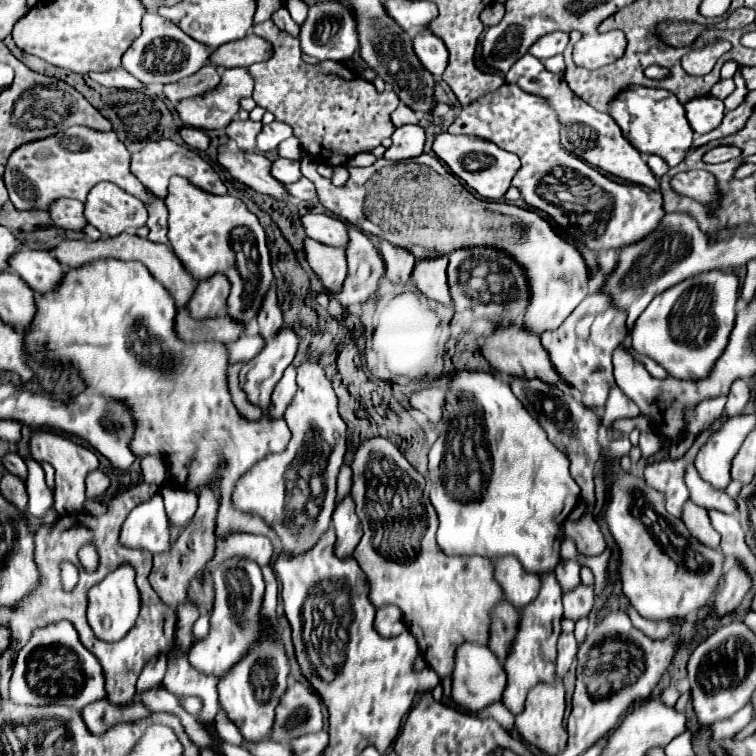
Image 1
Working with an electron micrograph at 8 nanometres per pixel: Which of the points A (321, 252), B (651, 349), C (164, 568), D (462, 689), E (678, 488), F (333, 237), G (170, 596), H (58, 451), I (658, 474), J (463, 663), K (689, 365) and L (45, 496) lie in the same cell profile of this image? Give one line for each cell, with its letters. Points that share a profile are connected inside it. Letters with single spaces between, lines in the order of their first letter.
A
B K
C G
D J
E I
F
H
L

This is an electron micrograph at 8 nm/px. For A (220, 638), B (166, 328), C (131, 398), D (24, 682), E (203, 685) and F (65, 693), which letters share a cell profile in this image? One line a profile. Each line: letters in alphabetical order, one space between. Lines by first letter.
A
B C
D F
E

